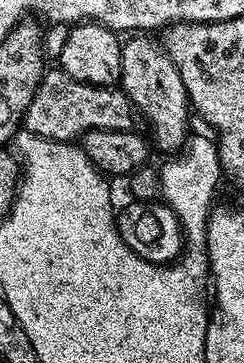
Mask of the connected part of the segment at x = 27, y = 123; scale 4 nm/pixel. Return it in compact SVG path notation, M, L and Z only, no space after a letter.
M60 68L46 69L41 83L23 115L23 126L28 133L40 138L50 138L56 142L73 142L89 130L134 129L135 108L125 91L117 86L96 86L67 76Z

